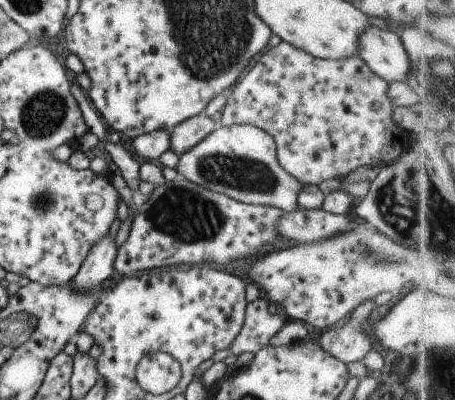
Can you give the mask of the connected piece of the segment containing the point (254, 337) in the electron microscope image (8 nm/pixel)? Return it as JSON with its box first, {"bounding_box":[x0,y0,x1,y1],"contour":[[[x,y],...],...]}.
{"bounding_box":[228,296,284,356],"contour":[[[261,296],[248,302],[243,324],[233,342],[228,346],[229,354],[239,356],[243,353],[255,354],[267,346],[269,340],[283,328],[284,317],[269,312],[270,300]]]}

